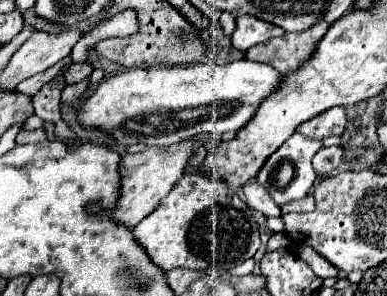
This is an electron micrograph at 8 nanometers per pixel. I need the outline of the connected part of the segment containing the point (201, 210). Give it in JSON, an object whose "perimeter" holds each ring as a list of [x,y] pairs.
{"perimeter":[[[201,173],[183,175],[169,195],[161,199],[159,207],[133,229],[133,235],[163,271],[177,267],[231,269],[251,259],[261,245],[255,211],[225,181],[209,179]]]}

